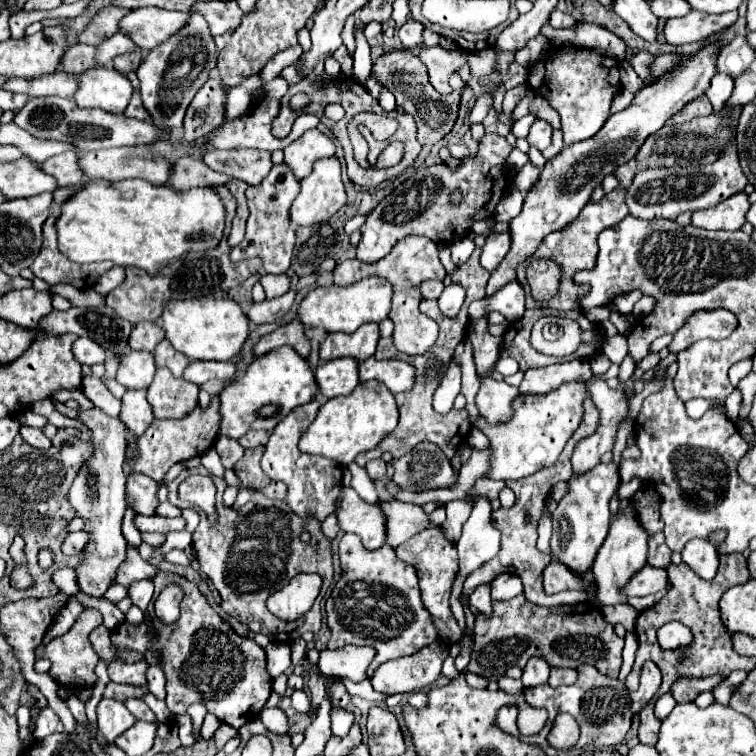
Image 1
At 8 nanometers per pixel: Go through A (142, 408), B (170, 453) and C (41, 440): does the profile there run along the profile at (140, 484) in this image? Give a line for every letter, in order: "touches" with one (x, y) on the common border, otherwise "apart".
A: apart
B: touches (146, 475)
C: apart

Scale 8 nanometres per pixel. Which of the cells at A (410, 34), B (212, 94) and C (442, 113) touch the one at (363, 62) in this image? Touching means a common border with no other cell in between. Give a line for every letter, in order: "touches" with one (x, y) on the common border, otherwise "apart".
A: apart
B: apart
C: touches (370, 69)

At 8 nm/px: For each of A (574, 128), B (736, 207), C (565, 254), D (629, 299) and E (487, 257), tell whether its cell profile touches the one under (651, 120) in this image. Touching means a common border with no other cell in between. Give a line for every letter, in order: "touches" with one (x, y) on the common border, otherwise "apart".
A: touches (593, 135)
B: apart
C: touches (546, 236)
D: apart
E: touches (507, 251)

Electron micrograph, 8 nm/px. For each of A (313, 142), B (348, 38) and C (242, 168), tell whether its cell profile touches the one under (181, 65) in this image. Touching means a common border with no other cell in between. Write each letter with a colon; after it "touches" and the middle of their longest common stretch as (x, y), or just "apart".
A: apart
B: apart
C: apart

